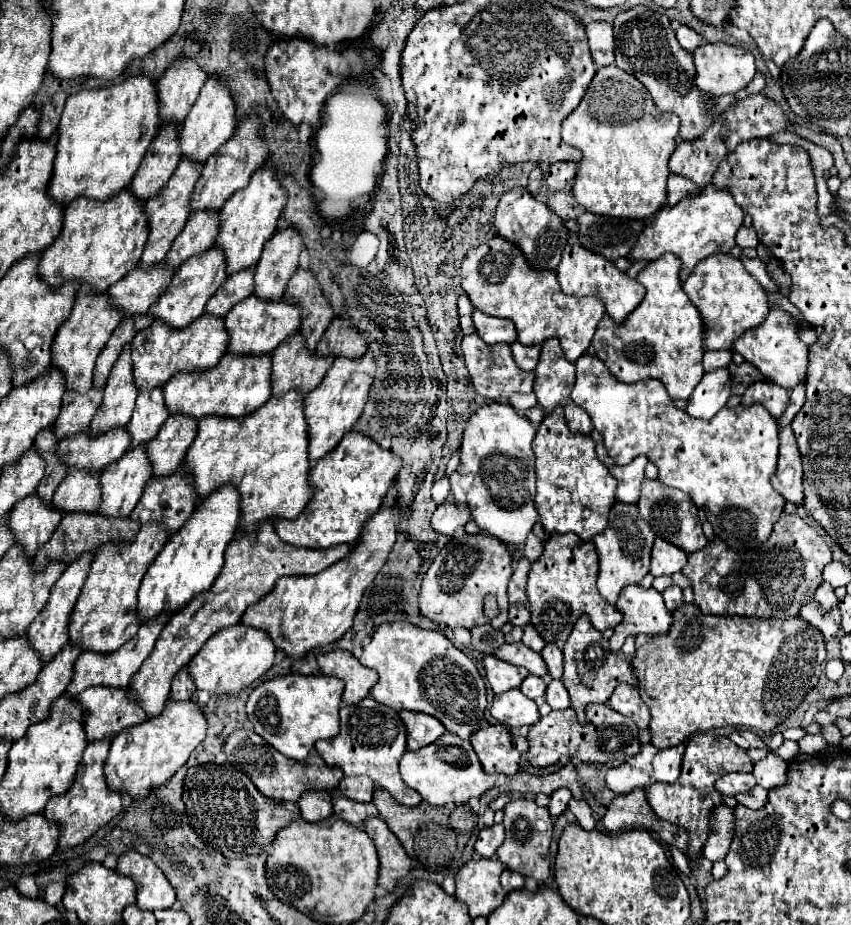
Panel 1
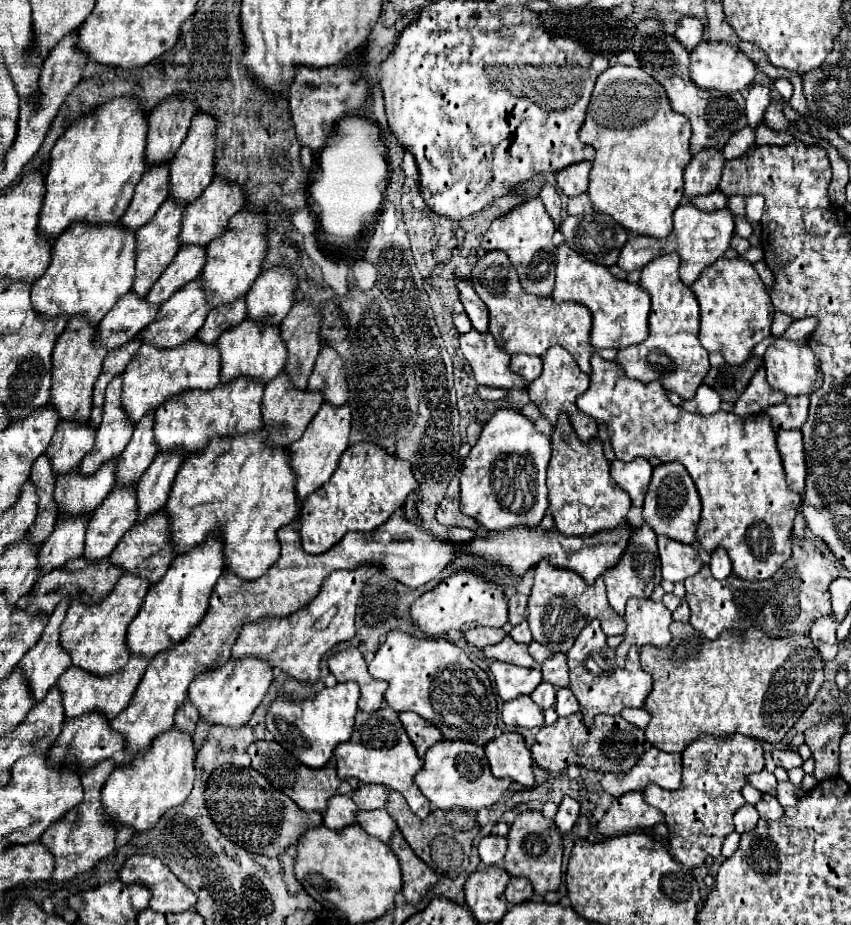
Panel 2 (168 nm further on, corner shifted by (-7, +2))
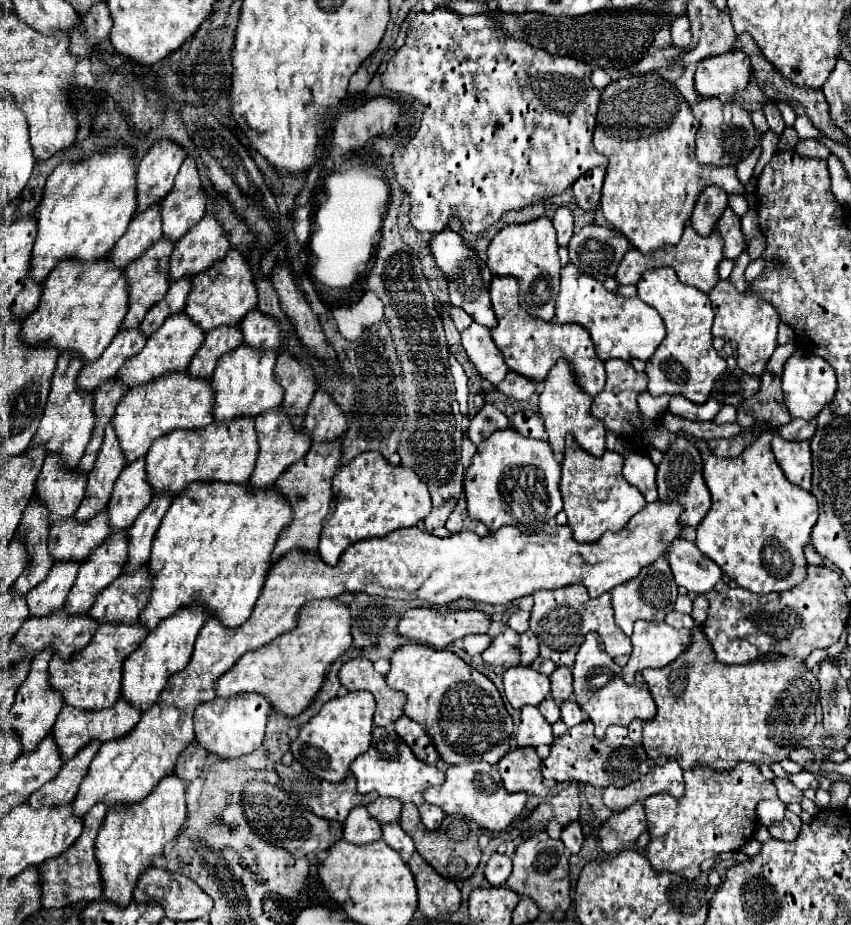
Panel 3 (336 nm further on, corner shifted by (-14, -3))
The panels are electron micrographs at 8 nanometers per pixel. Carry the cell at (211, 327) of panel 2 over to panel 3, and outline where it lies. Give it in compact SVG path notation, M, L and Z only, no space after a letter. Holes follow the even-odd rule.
M235 325L235 329L213 329L211 333L205 335L201 349L193 355L191 365L187 369L189 375L201 377L201 379L211 379L219 357L237 349L241 343L243 343L243 337L239 337L237 325Z

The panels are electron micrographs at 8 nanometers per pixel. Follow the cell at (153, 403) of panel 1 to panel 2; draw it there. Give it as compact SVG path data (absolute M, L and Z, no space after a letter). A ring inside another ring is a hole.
M154 410L146 412L144 418L134 426L134 436L118 460L118 472L116 472L118 484L138 482L144 470L152 464L158 452L152 424L154 424Z

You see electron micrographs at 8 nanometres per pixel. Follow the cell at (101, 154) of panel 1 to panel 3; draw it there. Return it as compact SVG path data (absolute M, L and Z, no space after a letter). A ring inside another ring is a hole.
M123 143L81 163L61 163L49 175L35 211L39 231L29 267L33 281L43 283L61 259L95 261L107 257L127 231L135 209L135 157Z

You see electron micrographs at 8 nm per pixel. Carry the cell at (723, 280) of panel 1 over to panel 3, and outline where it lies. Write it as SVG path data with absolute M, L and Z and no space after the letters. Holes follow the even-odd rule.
M719 281L715 289L709 293L709 299L715 311L713 335L735 341L737 343L737 365L747 375L759 377L765 371L767 361L777 347L777 325L781 321L779 313L767 301L755 297L755 293L751 291L739 293L729 281Z

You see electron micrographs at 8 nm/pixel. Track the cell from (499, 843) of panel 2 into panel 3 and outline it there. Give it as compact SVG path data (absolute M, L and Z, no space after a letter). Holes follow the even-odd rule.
M493 853L485 867L485 879L489 881L489 885L501 887L501 885L505 885L509 875L511 875L511 859L507 855Z

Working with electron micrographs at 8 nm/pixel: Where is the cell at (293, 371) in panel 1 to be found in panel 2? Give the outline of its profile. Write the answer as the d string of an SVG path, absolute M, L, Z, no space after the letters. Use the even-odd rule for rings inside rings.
M282 370L274 380L266 384L264 398L262 398L262 418L264 418L264 428L268 428L270 432L270 442L278 446L288 446L296 442L306 430L306 426L310 424L310 420L314 418L314 414L318 412L322 402L324 398L320 390L298 390L288 380L288 372Z

